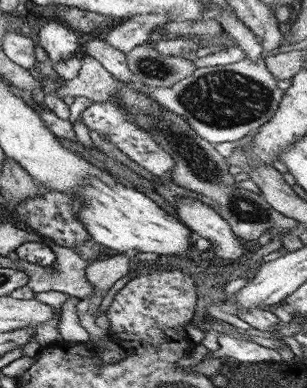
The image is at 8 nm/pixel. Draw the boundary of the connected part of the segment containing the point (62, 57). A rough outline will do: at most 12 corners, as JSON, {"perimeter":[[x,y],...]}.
{"perimeter":[[49,20],[39,46],[52,66],[78,55],[77,32]]}

